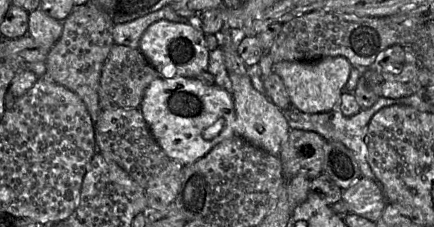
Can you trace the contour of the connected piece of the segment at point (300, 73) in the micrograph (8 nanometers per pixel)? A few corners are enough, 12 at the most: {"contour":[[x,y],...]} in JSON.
{"contour":[[342,56],[273,64],[292,106],[333,110],[352,65]]}

